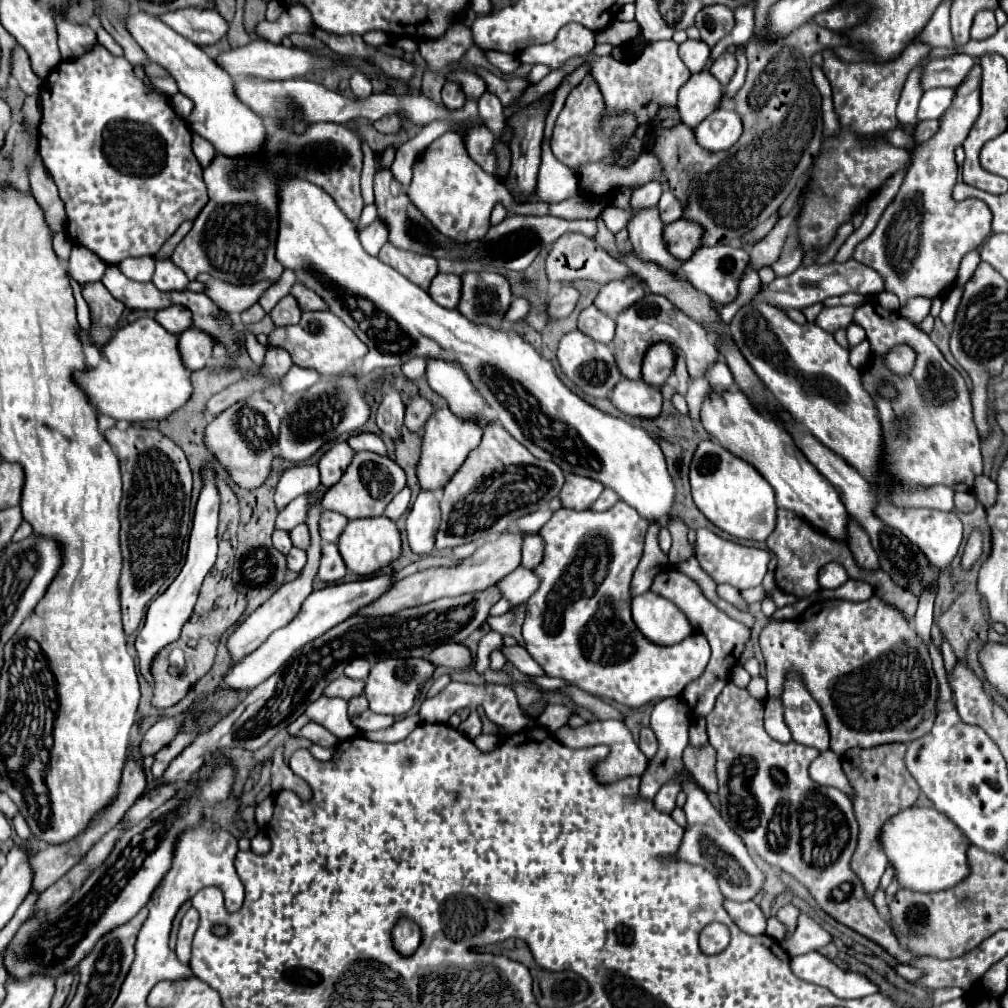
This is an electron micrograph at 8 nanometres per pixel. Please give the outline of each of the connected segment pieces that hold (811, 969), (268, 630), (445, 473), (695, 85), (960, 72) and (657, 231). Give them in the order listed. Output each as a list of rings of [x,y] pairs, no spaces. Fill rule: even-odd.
[[[809,952],[809,954],[793,957],[790,967],[797,978],[825,986],[837,998],[843,998],[843,1000],[863,998],[877,992],[877,986],[873,986],[865,976],[837,968],[835,962],[831,962],[819,952]]]
[[[313,502],[307,510],[307,528],[309,528],[309,536],[311,536],[311,544],[305,550],[307,552],[307,564],[305,568],[299,572],[299,576],[293,582],[287,582],[285,586],[281,586],[265,604],[261,604],[255,612],[251,612],[237,628],[235,632],[229,636],[227,640],[227,650],[231,654],[231,662],[237,664],[241,662],[245,656],[249,656],[251,652],[255,652],[267,638],[269,634],[273,634],[277,628],[283,628],[285,624],[289,624],[289,620],[293,620],[293,616],[297,614],[297,608],[301,608],[303,600],[309,596],[309,592],[313,592],[313,578],[317,576],[317,568],[319,568],[319,558],[321,558],[321,538],[319,538],[319,516],[321,516],[321,508],[317,502]]]
[[[439,408],[433,412],[433,416],[425,424],[425,436],[423,436],[423,446],[421,446],[421,458],[417,464],[417,480],[419,488],[425,492],[441,492],[447,482],[453,478],[453,474],[461,468],[465,456],[477,448],[481,442],[481,428],[477,424],[461,424],[457,416],[449,412],[449,408]]]
[[[697,72],[685,82],[677,96],[677,110],[681,122],[689,128],[695,128],[709,112],[713,112],[713,104],[717,104],[717,96],[721,96],[721,84],[707,72]]]
[[[965,54],[929,60],[921,70],[921,86],[923,86],[923,90],[937,88],[937,86],[957,88],[973,64],[975,64],[975,60]]]
[[[657,206],[651,208],[637,208],[633,210],[633,218],[627,224],[629,240],[633,250],[645,260],[657,260],[657,264],[665,264],[665,268],[673,268],[679,272],[679,260],[675,260],[663,242],[663,222],[659,218]]]

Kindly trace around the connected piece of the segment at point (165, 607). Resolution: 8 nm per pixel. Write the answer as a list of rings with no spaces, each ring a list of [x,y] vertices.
[[[209,468],[203,470],[203,480],[205,486],[201,490],[199,502],[195,506],[195,518],[193,518],[193,530],[189,536],[189,550],[187,550],[187,560],[185,566],[181,570],[181,574],[175,578],[175,582],[161,594],[157,596],[145,616],[145,626],[141,628],[141,632],[137,634],[135,640],[135,648],[139,652],[141,658],[141,672],[143,676],[149,680],[149,664],[153,660],[153,656],[167,644],[171,644],[173,640],[177,640],[181,626],[189,620],[201,582],[207,576],[207,572],[213,568],[215,564],[215,556],[217,556],[217,512],[219,512],[219,496],[217,496],[217,488],[215,488],[215,478],[211,474]]]

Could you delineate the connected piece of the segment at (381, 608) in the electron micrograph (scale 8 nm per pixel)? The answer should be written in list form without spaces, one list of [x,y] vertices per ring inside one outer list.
[[[503,532],[497,540],[481,544],[473,556],[457,560],[457,564],[453,564],[453,566],[427,568],[427,570],[421,570],[413,576],[399,580],[393,586],[393,592],[387,592],[381,600],[377,600],[377,604],[373,604],[373,608],[365,608],[365,612],[359,612],[359,614],[387,616],[387,614],[399,612],[401,608],[413,608],[413,606],[429,604],[433,600],[447,598],[447,596],[455,598],[455,596],[463,596],[463,594],[471,594],[471,592],[485,592],[487,588],[491,588],[501,578],[505,578],[507,574],[511,574],[515,568],[521,566],[521,540],[523,540],[521,534]]]

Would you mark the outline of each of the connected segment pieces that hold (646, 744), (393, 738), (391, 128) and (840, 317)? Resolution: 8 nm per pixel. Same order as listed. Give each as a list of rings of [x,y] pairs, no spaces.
[[[643,728],[641,730],[641,740],[639,740],[639,748],[647,758],[653,758],[659,748],[659,742],[655,738],[655,732],[651,728]]]
[[[413,714],[413,716],[407,716],[403,720],[397,720],[391,728],[377,730],[377,732],[361,732],[361,736],[369,738],[369,740],[377,740],[377,742],[399,742],[399,740],[407,738],[409,732],[419,726],[419,722],[421,722],[419,716]]]
[[[397,114],[383,116],[381,120],[373,122],[373,128],[375,128],[377,132],[383,132],[383,134],[395,134],[395,132],[399,132],[401,120],[403,120],[403,118],[401,118],[401,116],[397,116]]]
[[[859,302],[859,304],[855,304],[855,306],[823,308],[821,314],[817,316],[815,324],[833,334],[833,332],[837,332],[837,330],[841,330],[841,328],[847,328],[847,326],[851,324],[851,320],[853,320],[853,312],[855,312],[859,306],[863,306],[863,304],[865,304],[865,302]]]

